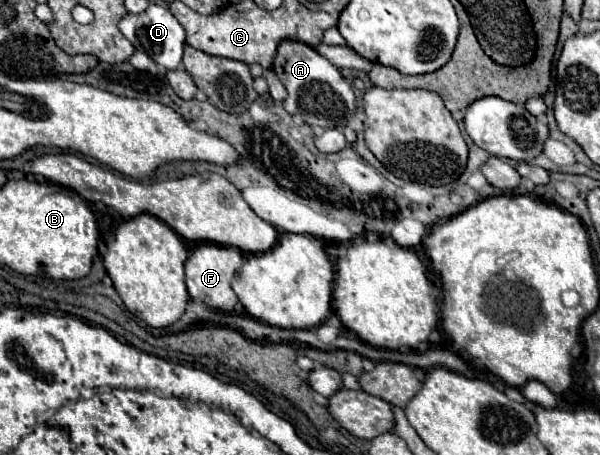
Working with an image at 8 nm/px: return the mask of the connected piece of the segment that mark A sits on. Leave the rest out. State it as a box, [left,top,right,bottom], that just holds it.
[273,39,357,129]

